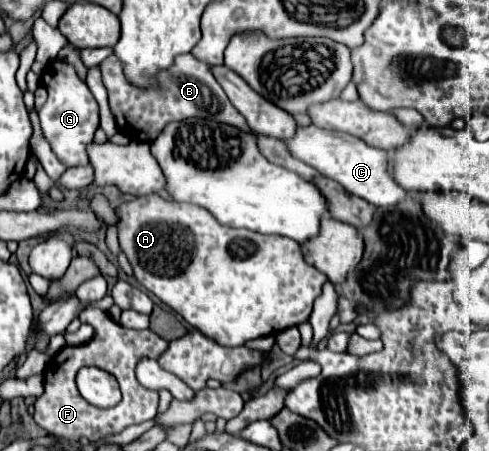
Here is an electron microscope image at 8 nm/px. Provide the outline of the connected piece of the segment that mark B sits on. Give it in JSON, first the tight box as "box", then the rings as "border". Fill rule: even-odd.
{"box":[101,55,245,143],"border":[[[111,55],[107,59],[107,65],[101,65],[103,85],[109,91],[109,105],[115,117],[115,123],[121,133],[131,135],[137,141],[151,143],[167,123],[183,121],[189,117],[201,117],[201,119],[215,119],[219,123],[229,123],[235,127],[245,127],[245,119],[235,111],[235,107],[229,103],[223,87],[215,79],[211,67],[199,59],[189,55],[179,55],[175,59],[175,65],[161,75],[161,87],[157,91],[137,91],[137,87],[129,87],[125,83],[125,75],[121,75],[121,63],[117,63],[117,57]]]}

